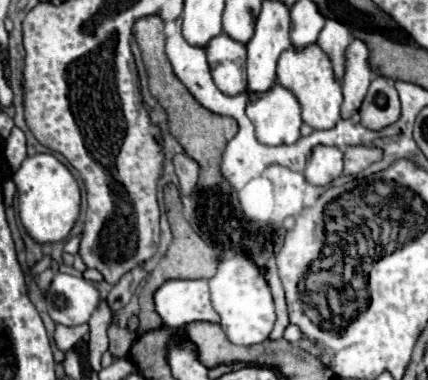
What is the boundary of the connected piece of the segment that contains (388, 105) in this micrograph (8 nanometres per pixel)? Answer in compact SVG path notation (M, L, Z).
M378 76L362 102L360 122L368 130L382 130L400 118L400 100L394 82Z

